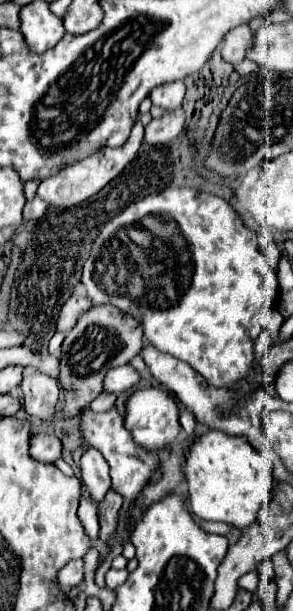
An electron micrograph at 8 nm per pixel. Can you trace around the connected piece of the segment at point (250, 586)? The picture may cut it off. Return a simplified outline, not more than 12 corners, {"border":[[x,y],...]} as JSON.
{"border":[[256,571],[243,575],[238,586],[255,593],[258,586]]}

